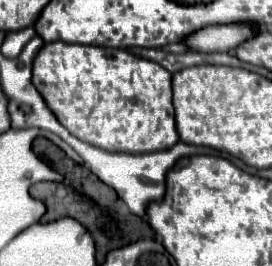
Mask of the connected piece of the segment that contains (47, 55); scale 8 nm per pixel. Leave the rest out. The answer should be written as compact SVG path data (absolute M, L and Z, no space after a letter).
M62 41L44 43L32 63L32 83L56 119L80 141L98 145L108 151L126 153L160 151L178 143L172 107L172 75L164 71L164 67L148 59L140 59L124 49L68 45Z

